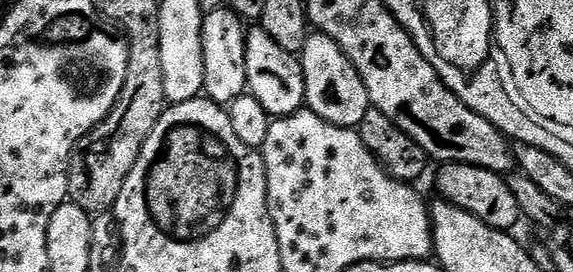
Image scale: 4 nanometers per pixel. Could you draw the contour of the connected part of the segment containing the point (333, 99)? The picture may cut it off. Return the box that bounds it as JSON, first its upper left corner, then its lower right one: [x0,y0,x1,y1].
[301,31,371,129]

